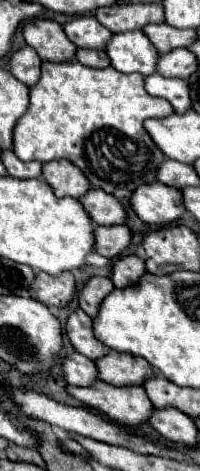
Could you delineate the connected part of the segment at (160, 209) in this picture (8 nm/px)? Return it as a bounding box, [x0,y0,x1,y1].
[130,181,184,225]

